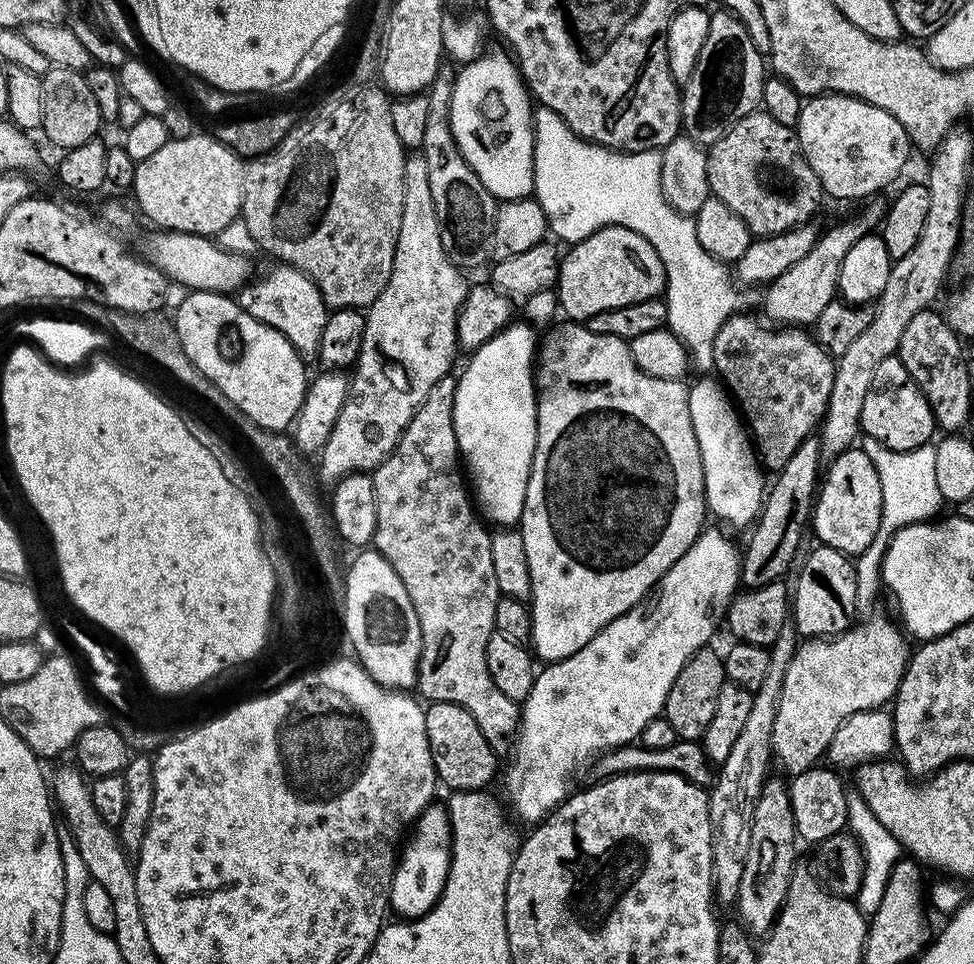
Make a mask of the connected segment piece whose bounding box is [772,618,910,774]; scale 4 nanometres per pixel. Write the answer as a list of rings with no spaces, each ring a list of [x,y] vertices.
[[[880,618],[868,619],[838,636],[808,638],[799,645],[782,682],[772,738],[772,756],[775,763],[780,763],[788,774],[804,772],[813,767],[819,761],[816,759],[819,756],[821,759],[827,753],[830,738],[834,738],[834,730],[838,730],[838,726],[842,726],[842,722],[846,722],[850,714],[858,714],[871,708],[884,708],[895,697],[904,670],[908,667],[910,647],[908,648],[909,641],[905,633],[893,624]]]

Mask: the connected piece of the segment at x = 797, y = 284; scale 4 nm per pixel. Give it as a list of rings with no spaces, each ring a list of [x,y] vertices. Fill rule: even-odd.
[[[880,198],[865,203],[860,213],[853,220],[848,220],[836,225],[828,233],[817,239],[816,245],[806,254],[806,258],[798,258],[790,270],[786,270],[777,280],[771,281],[763,289],[764,312],[769,316],[767,319],[776,326],[812,326],[826,310],[831,300],[838,296],[838,276],[842,270],[842,260],[850,251],[850,246],[858,242],[858,238],[869,235],[872,228],[881,223],[886,211],[885,201]],[[868,204],[868,205],[867,205]],[[772,319],[772,320],[771,320]]]

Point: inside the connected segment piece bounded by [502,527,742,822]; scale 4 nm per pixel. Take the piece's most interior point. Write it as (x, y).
(601, 698)

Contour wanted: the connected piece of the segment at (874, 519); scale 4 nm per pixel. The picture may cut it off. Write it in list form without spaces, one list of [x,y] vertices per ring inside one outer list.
[[[855,446],[827,465],[810,517],[811,531],[816,531],[820,539],[817,541],[823,547],[838,550],[849,558],[860,557],[878,534],[882,524],[882,502],[878,470],[863,447]]]

